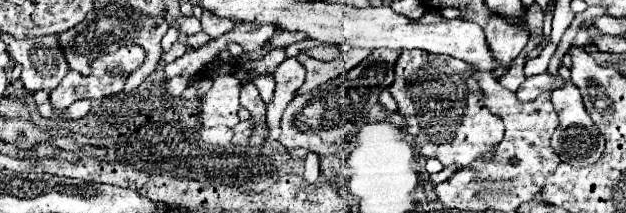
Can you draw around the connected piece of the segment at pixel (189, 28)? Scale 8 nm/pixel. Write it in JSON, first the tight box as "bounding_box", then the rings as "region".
{"bounding_box":[173,16,201,34],"region":[[[179,16],[177,20],[173,20],[173,26],[179,30],[179,32],[185,32],[185,34],[195,34],[195,32],[201,32],[201,24],[195,16]]]}

